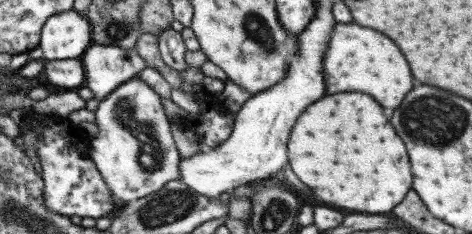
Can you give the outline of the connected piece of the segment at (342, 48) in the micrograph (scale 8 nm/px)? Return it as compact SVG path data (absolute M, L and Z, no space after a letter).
M335 23L321 61L325 91L329 95L343 91L359 91L373 97L381 107L395 109L413 85L409 67L395 43L391 43L379 31L371 31L355 23Z

